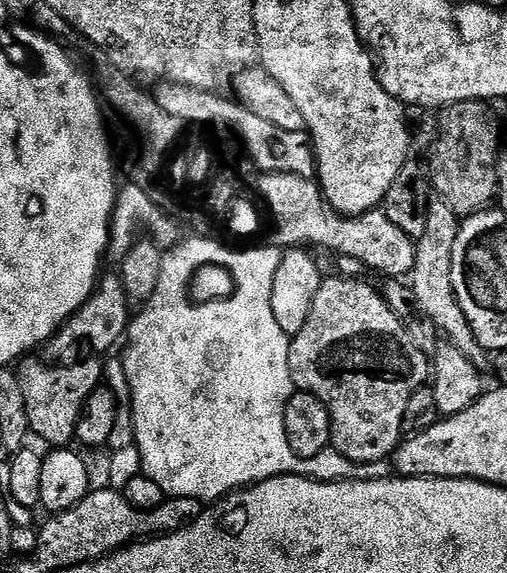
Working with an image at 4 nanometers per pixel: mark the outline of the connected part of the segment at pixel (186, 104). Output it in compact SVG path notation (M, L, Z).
M164 82L154 91L154 98L165 110L169 112L169 116L177 116L179 120L194 120L203 121L220 121L221 123L229 123L236 125L240 133L244 135L244 141L241 146L249 152L251 160L258 160L259 167L264 168L265 173L291 173L301 176L303 179L310 179L316 173L317 163L313 153L312 143L309 141L309 135L306 129L298 130L297 132L289 132L285 128L277 128L277 124L269 124L269 120L261 120L261 116L257 116L257 112L253 112L245 105L238 101L225 98L218 98L220 95L207 90L193 90L189 86L177 86L173 82Z

